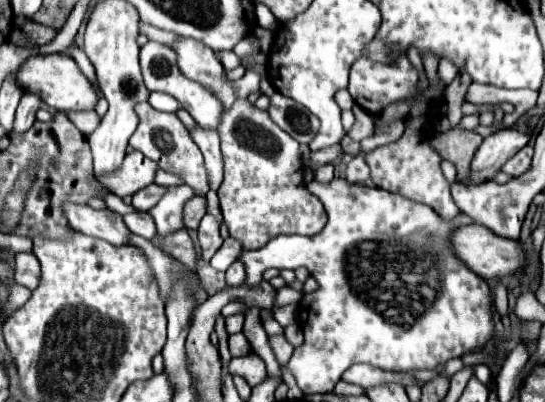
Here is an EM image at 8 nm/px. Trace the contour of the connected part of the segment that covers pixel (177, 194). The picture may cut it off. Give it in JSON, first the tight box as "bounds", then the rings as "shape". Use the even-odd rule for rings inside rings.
{"bounds":[149,186,193,236],"shape":[[[167,186],[165,188],[165,194],[157,202],[157,206],[149,210],[149,214],[153,216],[157,224],[159,236],[165,236],[173,230],[183,228],[181,208],[189,198],[193,198],[193,190],[189,186]]]}

